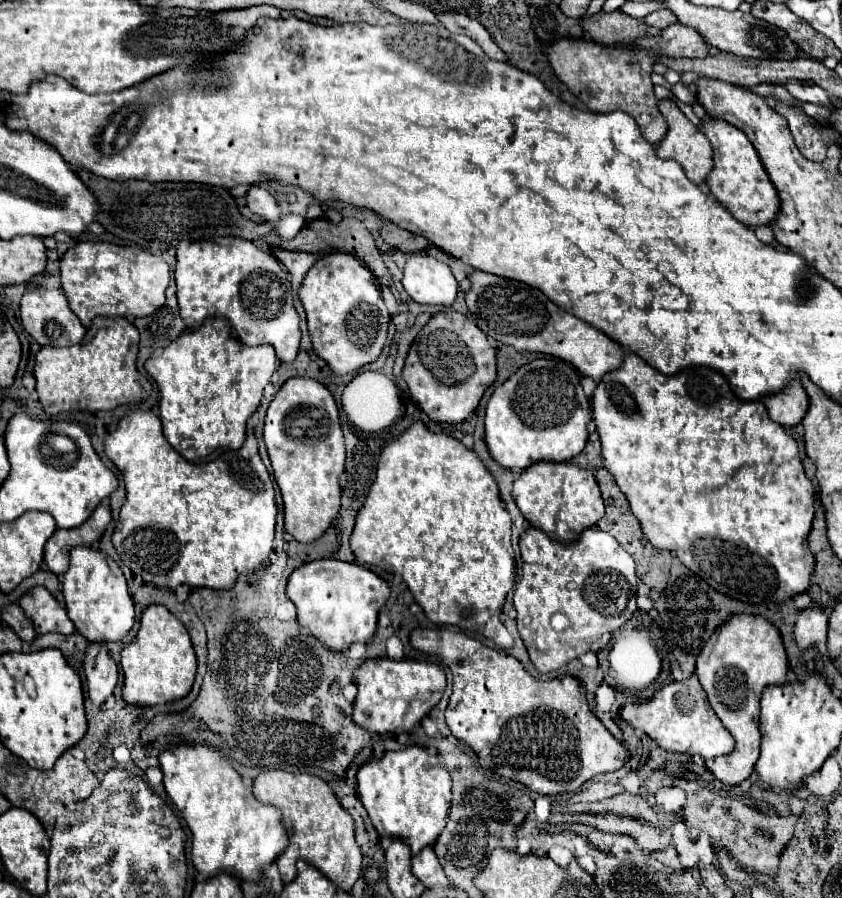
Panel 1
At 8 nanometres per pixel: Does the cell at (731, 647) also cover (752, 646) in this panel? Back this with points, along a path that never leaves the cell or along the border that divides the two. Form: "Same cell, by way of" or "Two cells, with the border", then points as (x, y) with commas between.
Same cell, by way of (741, 653)

